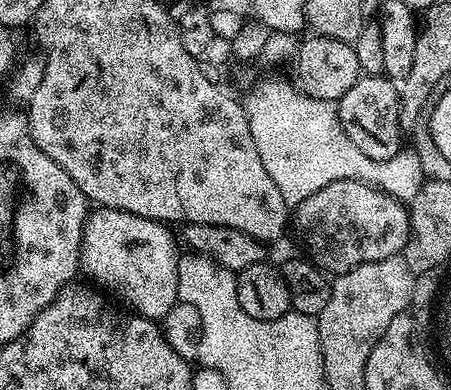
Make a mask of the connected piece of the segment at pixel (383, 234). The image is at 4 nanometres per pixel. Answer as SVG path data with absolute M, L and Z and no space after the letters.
M360 180L330 182L330 186L322 186L322 190L310 194L310 198L295 205L294 228L295 224L301 242L308 244L307 255L312 263L328 274L349 272L366 262L382 262L391 256L400 256L410 239L409 209L382 189L371 188Z

